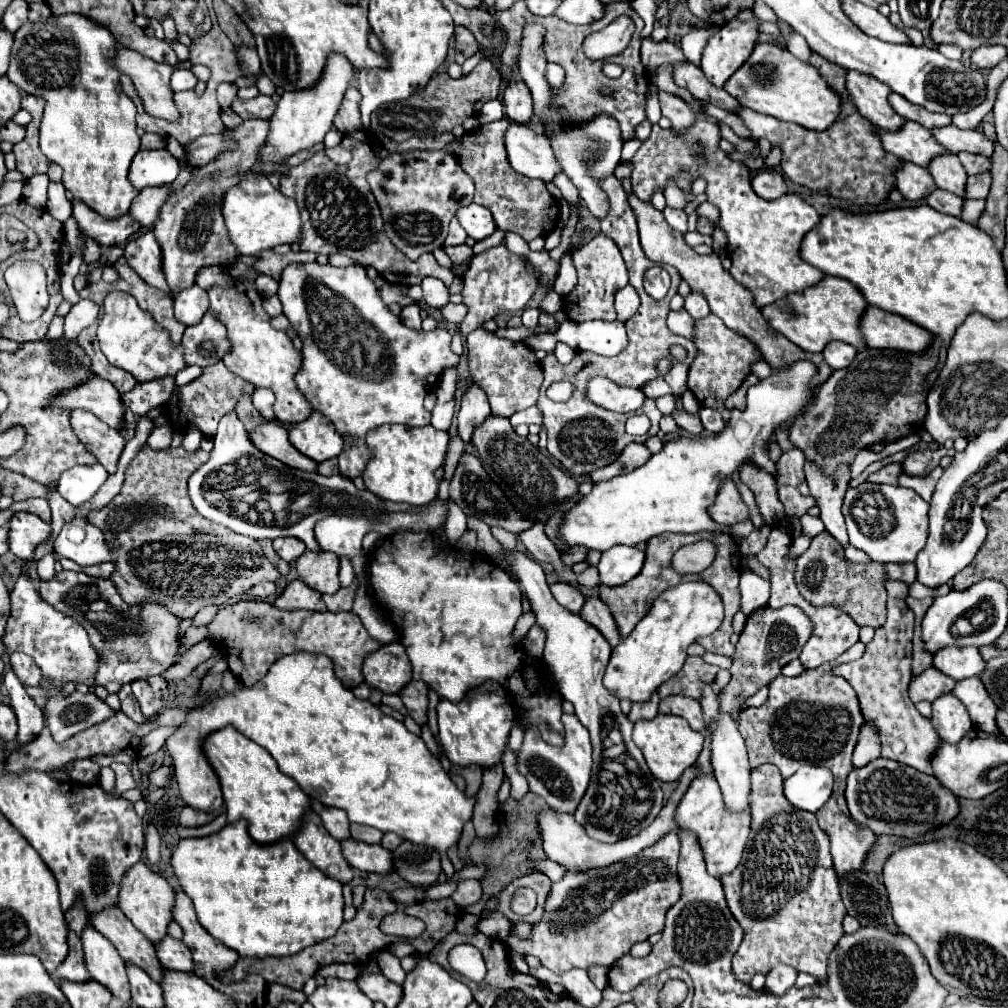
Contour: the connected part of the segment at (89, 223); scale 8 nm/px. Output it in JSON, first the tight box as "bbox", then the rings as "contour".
{"bbox":[74,202,142,246],"contour":[[[74,202],[74,218],[86,236],[98,240],[102,246],[122,244],[142,228],[142,224],[134,220],[130,212],[120,218],[104,218],[82,202]]]}

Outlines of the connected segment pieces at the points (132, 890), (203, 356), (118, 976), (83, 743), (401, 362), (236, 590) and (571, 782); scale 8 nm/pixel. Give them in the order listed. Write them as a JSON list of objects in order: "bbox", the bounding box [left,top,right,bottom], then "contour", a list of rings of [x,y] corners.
[{"bbox":[118,862,174,944],"contour":[[[144,862],[134,864],[128,872],[126,878],[122,880],[122,894],[120,894],[120,902],[118,902],[120,910],[124,912],[124,916],[154,944],[162,942],[166,938],[166,930],[168,924],[172,922],[172,908],[174,908],[174,890],[170,888],[170,884],[154,874]]]},{"bbox":[182,310,230,368],"contour":[[[208,310],[198,324],[184,330],[182,344],[188,366],[196,364],[204,368],[222,360],[222,356],[230,352],[226,326],[214,316],[212,310]]]},{"bbox":[82,930,130,1002],"contour":[[[84,930],[82,932],[82,944],[84,944],[84,956],[86,956],[86,968],[90,976],[106,986],[116,998],[122,1002],[130,1000],[130,984],[126,976],[126,966],[122,958],[118,958],[118,952],[98,930]]]},{"bbox":[4,712,160,774],"contour":[[[118,712],[114,714],[112,718],[100,722],[100,724],[94,724],[78,734],[74,734],[72,738],[68,738],[66,742],[58,744],[50,738],[50,730],[44,728],[36,740],[28,742],[26,746],[22,746],[20,752],[12,752],[8,758],[6,758],[6,764],[4,764],[4,770],[10,770],[12,774],[22,774],[26,770],[36,770],[36,772],[52,772],[52,770],[60,770],[62,766],[68,766],[70,762],[78,760],[78,758],[90,758],[90,756],[96,756],[96,754],[104,754],[104,756],[110,756],[110,754],[116,754],[120,750],[138,750],[140,746],[140,740],[160,724],[156,722],[144,722],[144,724],[134,724],[130,722],[130,718],[126,718],[126,714]]]},{"bbox":[278,264,460,478],"contour":[[[290,264],[282,272],[278,298],[284,306],[284,314],[290,324],[302,338],[302,356],[304,364],[296,376],[298,390],[306,396],[306,400],[324,414],[338,430],[340,436],[352,438],[352,448],[338,456],[338,468],[344,478],[362,476],[366,464],[372,458],[370,448],[366,446],[366,434],[382,424],[404,424],[404,426],[426,426],[430,422],[430,412],[424,410],[424,396],[434,388],[438,376],[444,368],[456,366],[460,356],[450,350],[450,332],[436,328],[432,332],[418,332],[402,324],[398,316],[394,316],[388,306],[382,302],[378,288],[366,276],[362,266],[320,266],[312,264]]]},{"bbox":[94,444,280,620],"contour":[[[148,444],[132,458],[126,468],[126,478],[122,492],[110,506],[94,514],[94,524],[106,534],[106,544],[114,550],[118,566],[112,574],[122,600],[128,606],[142,606],[154,602],[164,606],[180,620],[194,618],[196,612],[204,606],[224,606],[236,598],[236,594],[248,592],[260,582],[276,582],[280,572],[268,562],[260,544],[248,536],[240,536],[230,528],[214,524],[198,514],[188,496],[188,478],[194,470],[206,464],[210,458],[208,452],[196,450],[186,452],[184,448],[152,450]]]},{"bbox":[518,714,592,814],"contour":[[[564,714],[564,746],[556,748],[556,746],[550,746],[546,742],[542,742],[538,730],[530,728],[526,734],[524,734],[524,744],[522,744],[522,750],[520,750],[520,758],[518,758],[518,772],[522,776],[526,776],[528,784],[530,784],[530,792],[542,796],[548,806],[554,810],[554,812],[566,812],[566,814],[572,814],[586,788],[588,788],[588,782],[590,782],[590,768],[592,768],[592,746],[590,746],[590,738],[588,738],[588,730],[578,722],[578,718],[572,714]]]}]

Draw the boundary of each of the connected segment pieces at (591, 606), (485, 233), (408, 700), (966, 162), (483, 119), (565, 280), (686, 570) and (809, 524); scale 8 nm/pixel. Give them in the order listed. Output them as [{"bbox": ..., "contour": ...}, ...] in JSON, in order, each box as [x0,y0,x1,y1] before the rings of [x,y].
[{"bbox":[580,598,622,646],"contour":[[[588,598],[584,602],[580,616],[582,616],[582,620],[586,620],[594,628],[598,628],[602,632],[602,636],[608,640],[610,646],[616,646],[622,640],[610,608],[600,598]]]},{"bbox":[456,204,496,242],"contour":[[[478,204],[464,206],[462,210],[458,210],[456,216],[462,222],[462,228],[466,230],[466,234],[470,238],[474,238],[476,242],[492,236],[496,230],[496,222],[494,222],[494,218],[490,218],[490,210],[482,208]]]},{"bbox":[402,682,428,726],"contour":[[[410,682],[406,690],[402,690],[402,702],[408,708],[410,718],[418,724],[424,726],[428,722],[428,688],[424,682]]]},{"bbox":[958,152,990,174],"contour":[[[960,152],[958,158],[960,158],[960,162],[962,162],[962,166],[966,168],[968,174],[980,174],[980,172],[990,170],[990,160],[984,158],[984,156],[970,154],[970,152]]]},{"bbox":[478,100,504,124],"contour":[[[490,100],[482,106],[480,114],[478,114],[478,122],[480,124],[488,124],[488,122],[494,122],[494,120],[500,120],[504,118],[504,108],[502,108],[502,102],[500,100]]]},{"bbox":[554,255,576,296],"contour":[[[570,255],[569,257],[563,257],[561,259],[559,270],[562,270],[562,272],[558,274],[554,286],[558,286],[558,294],[560,294],[560,296],[566,296],[566,294],[570,294],[570,292],[574,290],[574,286],[576,286],[576,268],[573,265]]]},{"bbox":[672,542,714,574],"contour":[[[698,542],[690,546],[682,546],[672,558],[672,568],[678,574],[700,574],[706,570],[714,560],[714,544],[712,542]]]},{"bbox":[800,514,825,538],"contour":[[[805,514],[800,518],[801,524],[803,524],[803,533],[813,538],[819,533],[825,530],[824,523],[817,517]]]}]

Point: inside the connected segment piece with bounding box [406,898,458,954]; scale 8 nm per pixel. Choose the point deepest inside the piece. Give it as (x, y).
(439, 916)

